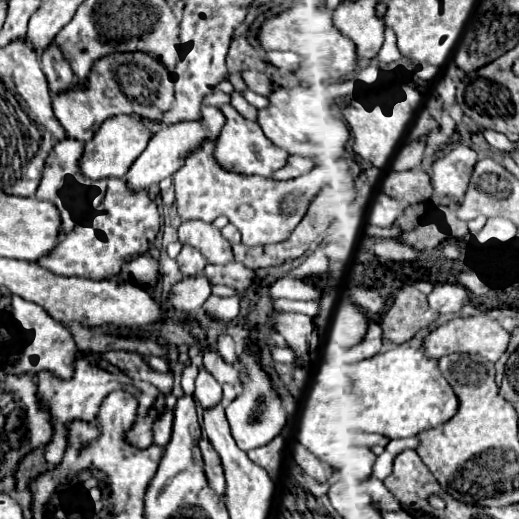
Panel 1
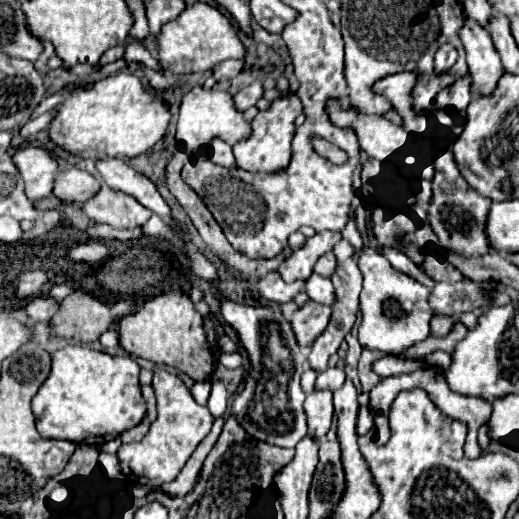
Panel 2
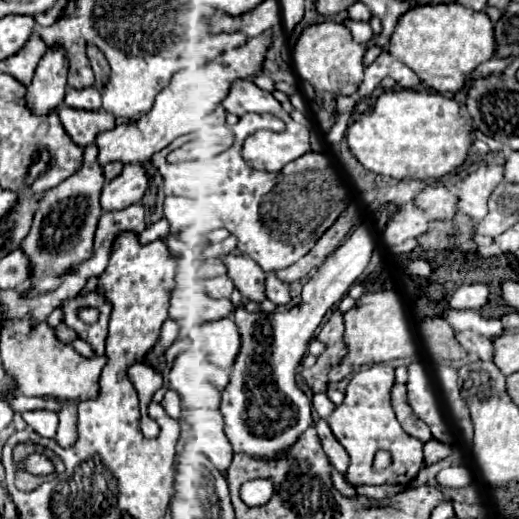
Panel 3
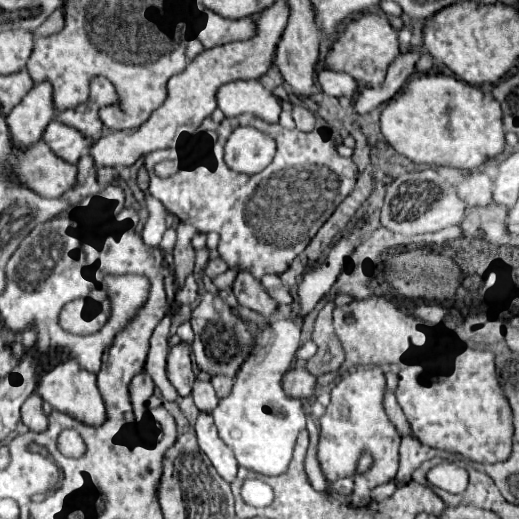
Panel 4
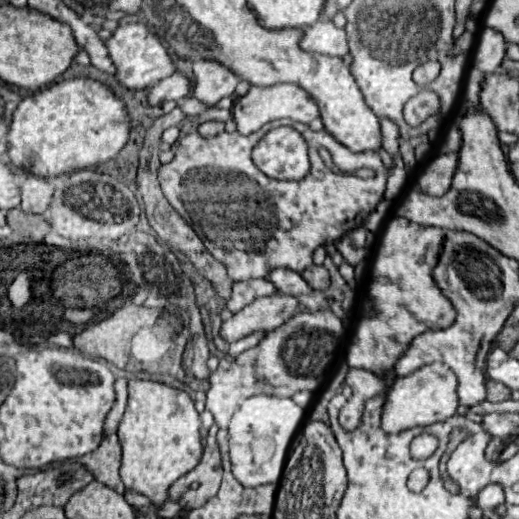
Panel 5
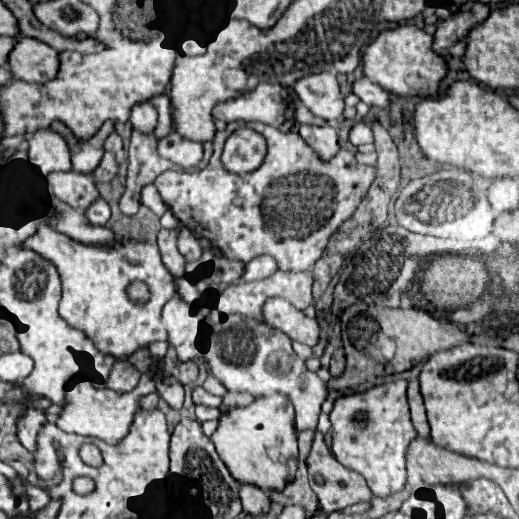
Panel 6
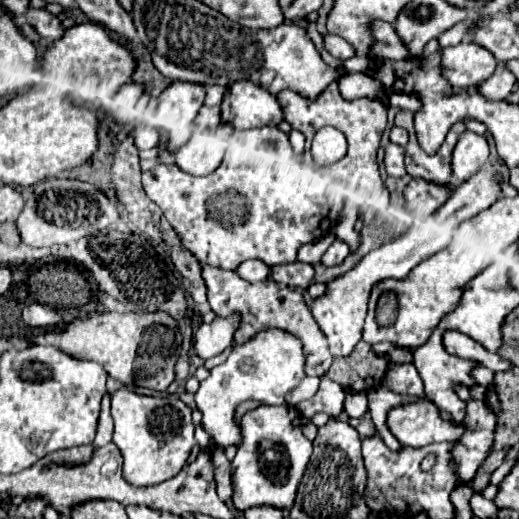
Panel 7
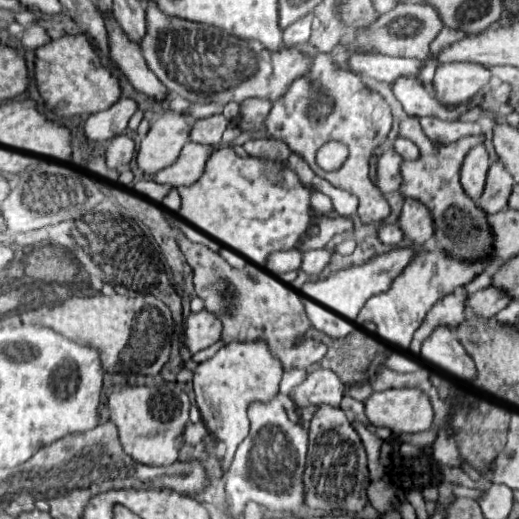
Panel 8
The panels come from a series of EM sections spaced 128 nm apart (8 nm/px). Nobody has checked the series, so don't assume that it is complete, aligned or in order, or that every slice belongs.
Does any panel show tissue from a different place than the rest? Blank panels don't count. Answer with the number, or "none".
none

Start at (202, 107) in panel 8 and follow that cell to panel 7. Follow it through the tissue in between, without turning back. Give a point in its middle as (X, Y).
(215, 94)

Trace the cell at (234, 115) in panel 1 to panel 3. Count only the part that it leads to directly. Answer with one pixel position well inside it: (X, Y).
(268, 151)

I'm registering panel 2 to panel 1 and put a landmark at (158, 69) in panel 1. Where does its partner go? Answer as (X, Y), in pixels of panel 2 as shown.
(366, 74)

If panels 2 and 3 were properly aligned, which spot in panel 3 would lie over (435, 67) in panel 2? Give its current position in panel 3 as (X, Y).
(94, 56)

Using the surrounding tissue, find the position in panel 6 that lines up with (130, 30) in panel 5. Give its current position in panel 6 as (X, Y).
(391, 29)

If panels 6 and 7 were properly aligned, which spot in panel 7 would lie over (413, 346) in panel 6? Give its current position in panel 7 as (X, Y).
(112, 349)

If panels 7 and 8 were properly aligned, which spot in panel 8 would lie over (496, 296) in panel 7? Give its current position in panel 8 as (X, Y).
(480, 312)

